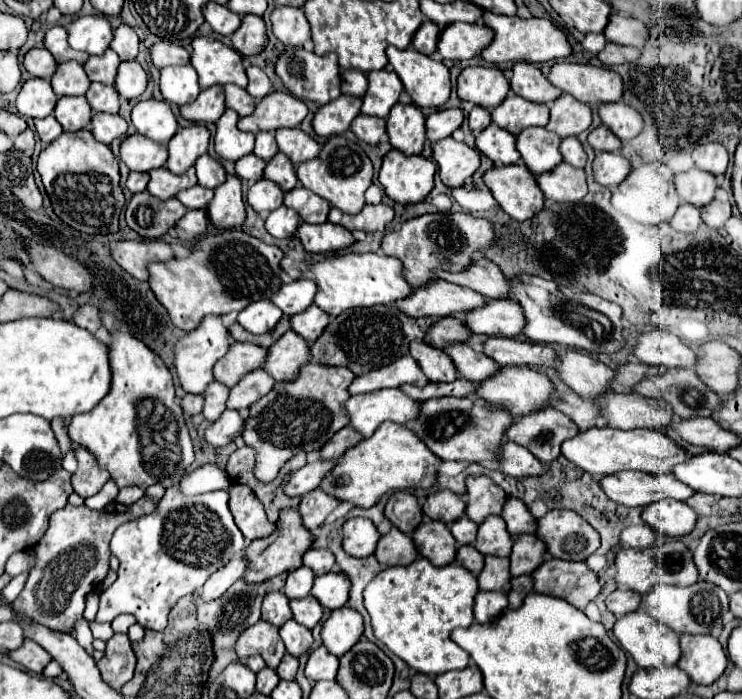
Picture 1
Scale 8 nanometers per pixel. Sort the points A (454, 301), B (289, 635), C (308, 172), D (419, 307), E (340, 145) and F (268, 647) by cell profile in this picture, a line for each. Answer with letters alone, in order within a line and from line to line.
A D
B
C E
F

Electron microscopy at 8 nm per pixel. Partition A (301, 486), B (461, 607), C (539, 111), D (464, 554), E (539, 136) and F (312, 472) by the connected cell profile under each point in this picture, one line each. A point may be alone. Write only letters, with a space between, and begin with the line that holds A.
A F
B
C
D
E

